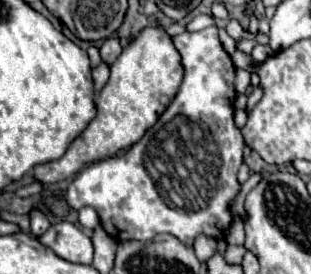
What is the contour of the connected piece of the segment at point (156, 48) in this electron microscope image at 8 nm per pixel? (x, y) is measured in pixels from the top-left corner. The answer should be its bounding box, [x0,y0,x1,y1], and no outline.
[34,25,184,183]

